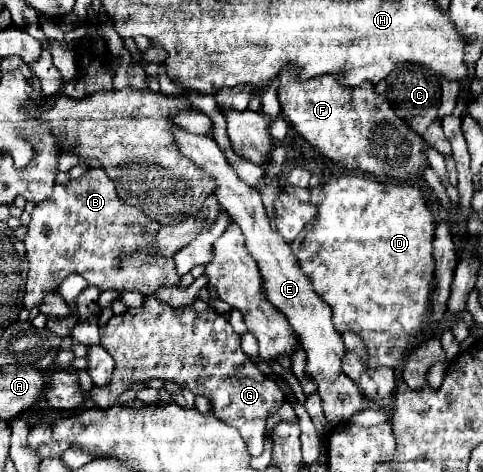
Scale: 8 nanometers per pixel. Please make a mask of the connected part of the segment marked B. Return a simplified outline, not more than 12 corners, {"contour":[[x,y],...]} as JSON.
{"contour":[[102,170],[56,184],[24,240],[24,306],[68,274],[100,290],[176,286],[174,260],[116,262],[160,224]]}

